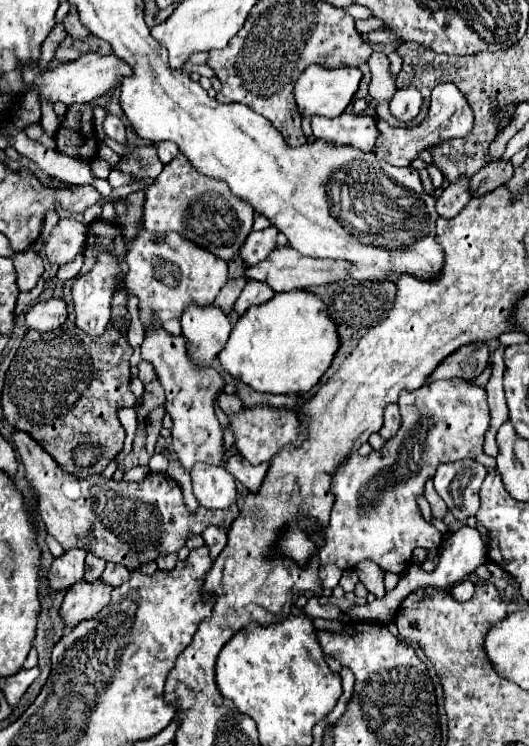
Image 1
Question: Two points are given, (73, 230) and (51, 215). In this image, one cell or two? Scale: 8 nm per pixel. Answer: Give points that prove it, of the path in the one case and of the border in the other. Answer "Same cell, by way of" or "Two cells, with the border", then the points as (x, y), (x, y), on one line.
Two cells, with the border (45, 243), (46, 240), (48, 240), (48, 238), (50, 237), (50, 232), (54, 229), (54, 226), (56, 226), (56, 224), (62, 218), (62, 216)

